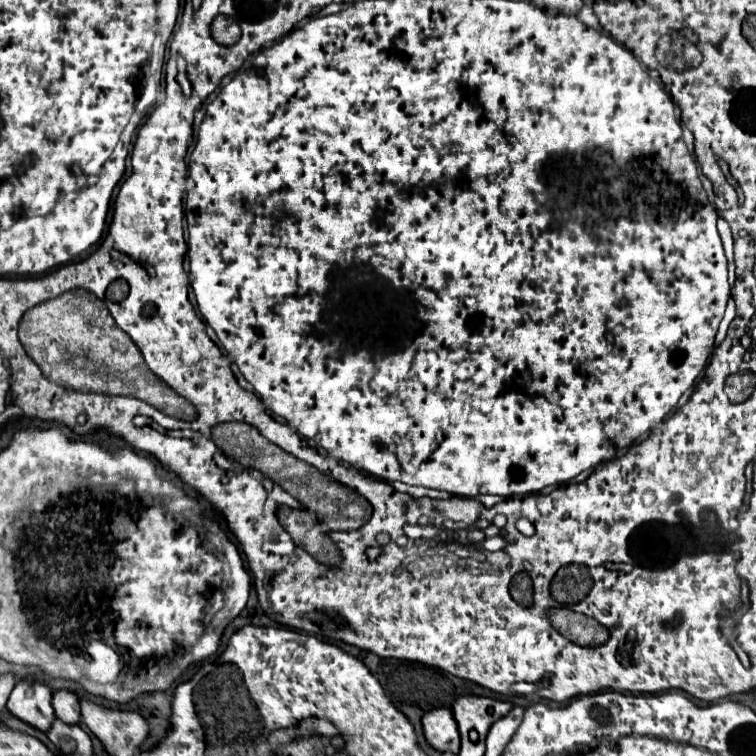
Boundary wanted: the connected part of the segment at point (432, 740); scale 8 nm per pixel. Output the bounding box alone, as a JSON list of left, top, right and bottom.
[422,707,460,753]

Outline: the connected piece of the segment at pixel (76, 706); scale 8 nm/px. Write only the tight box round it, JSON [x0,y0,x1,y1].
[52,691,80,725]

